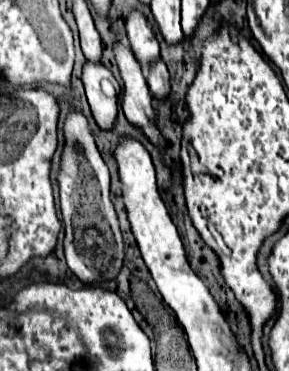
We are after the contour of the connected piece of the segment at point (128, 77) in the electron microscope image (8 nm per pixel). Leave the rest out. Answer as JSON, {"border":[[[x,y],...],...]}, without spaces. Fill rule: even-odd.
{"border":[[[114,41],[112,45],[116,65],[120,71],[120,77],[124,81],[124,91],[122,91],[122,111],[126,119],[134,125],[138,125],[146,137],[154,145],[164,145],[160,139],[160,133],[154,125],[154,109],[152,109],[152,97],[146,85],[146,79],[142,75],[140,63],[136,61],[134,53],[130,47],[126,47],[122,41]]]}

